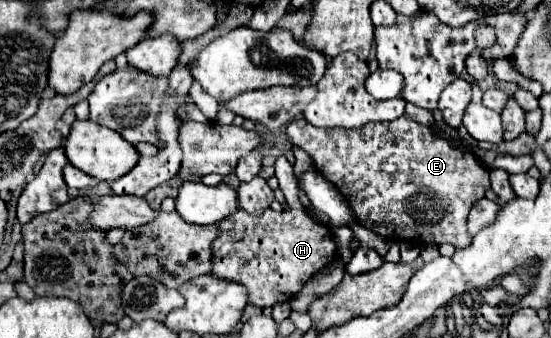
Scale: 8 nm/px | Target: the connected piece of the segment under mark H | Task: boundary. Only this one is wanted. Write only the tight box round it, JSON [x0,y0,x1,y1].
[210,153,336,309]

